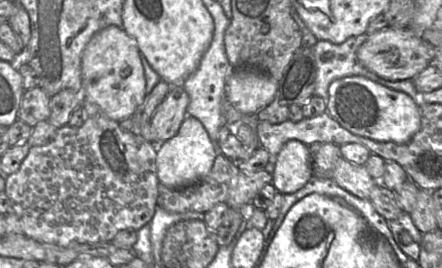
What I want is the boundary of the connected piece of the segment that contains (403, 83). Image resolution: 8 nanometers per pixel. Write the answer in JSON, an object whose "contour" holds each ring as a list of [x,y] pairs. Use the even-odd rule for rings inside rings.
{"contour":[[[350,37],[342,44],[318,40],[313,46],[316,62],[316,88],[314,95],[322,97],[327,102],[329,97],[328,89],[333,81],[348,76],[363,76],[419,100],[419,92],[416,90],[412,80],[386,80],[360,63],[357,57],[357,50],[363,41],[363,37]]]}

